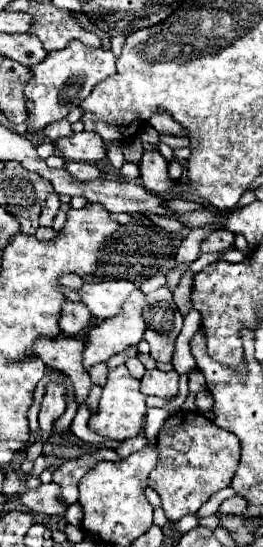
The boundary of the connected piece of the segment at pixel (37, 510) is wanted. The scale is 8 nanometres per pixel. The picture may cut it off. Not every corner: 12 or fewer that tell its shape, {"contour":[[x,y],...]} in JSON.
{"contour":[[41,484],[21,492],[19,502],[33,514],[63,514],[59,486]]}

